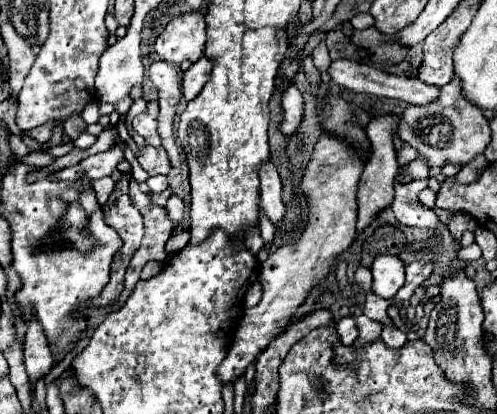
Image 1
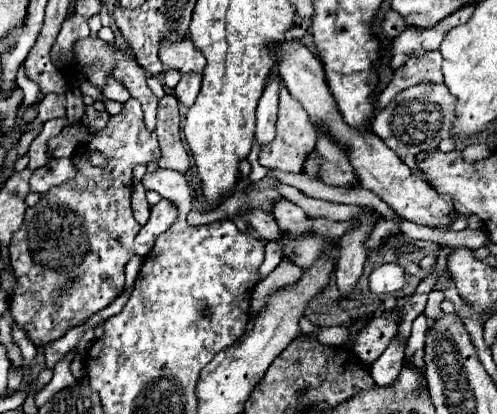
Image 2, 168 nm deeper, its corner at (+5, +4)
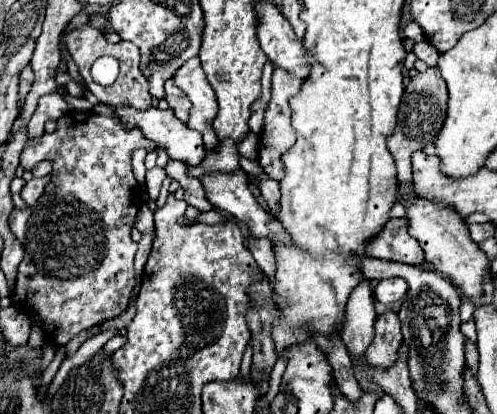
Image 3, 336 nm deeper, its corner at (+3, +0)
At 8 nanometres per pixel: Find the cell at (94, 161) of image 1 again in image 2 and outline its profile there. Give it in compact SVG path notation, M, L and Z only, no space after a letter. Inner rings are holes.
M56 158L34 172L34 176L30 178L30 188L34 192L44 194L52 186L60 186L60 184L76 178L76 174L78 174L78 168L74 166L74 162L70 158Z

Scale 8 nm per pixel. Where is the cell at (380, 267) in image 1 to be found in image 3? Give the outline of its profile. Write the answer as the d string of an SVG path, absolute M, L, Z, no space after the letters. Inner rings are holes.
M390 278L390 280L382 280L376 286L376 300L382 304L390 304L400 300L406 294L406 280L402 278Z

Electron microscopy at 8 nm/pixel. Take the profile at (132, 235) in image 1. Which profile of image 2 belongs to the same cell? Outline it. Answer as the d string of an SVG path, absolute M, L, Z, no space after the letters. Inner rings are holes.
M130 98L124 104L122 114L110 116L110 122L104 130L94 134L94 140L86 144L88 150L100 150L108 158L106 168L90 166L84 158L74 158L74 164L80 168L80 176L68 184L50 188L44 198L26 210L22 228L14 234L10 242L10 264L14 268L20 286L10 300L10 312L14 322L24 330L24 334L34 342L34 346L46 346L70 328L82 324L94 312L106 308L124 286L124 266L134 256L134 236L140 230L140 224L132 216L130 194L132 194L132 170L138 164L150 164L160 160L160 148L154 132L144 128L144 116L140 102Z

